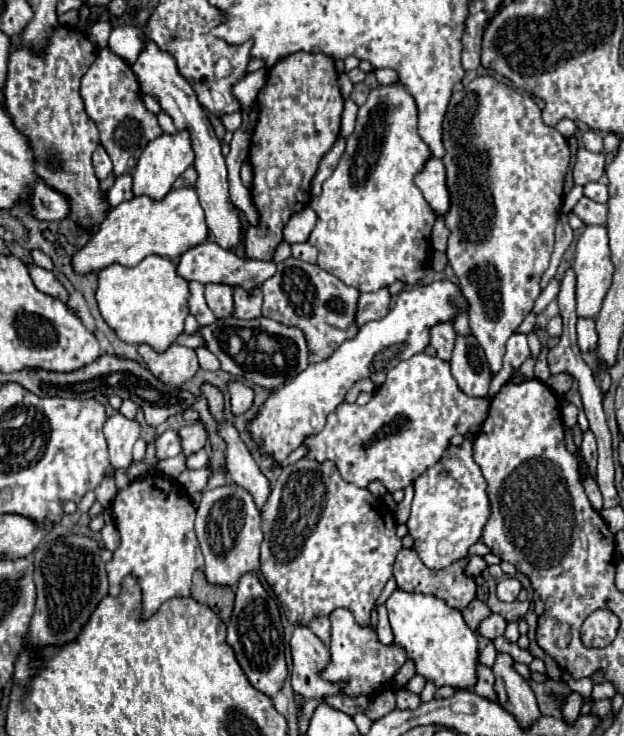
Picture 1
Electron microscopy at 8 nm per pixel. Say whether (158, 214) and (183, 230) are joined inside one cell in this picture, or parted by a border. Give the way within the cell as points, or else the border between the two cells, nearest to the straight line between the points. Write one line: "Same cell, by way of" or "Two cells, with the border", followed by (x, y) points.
Same cell, by way of (171, 220)

